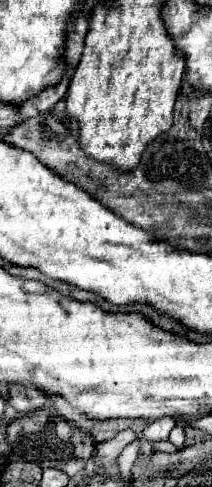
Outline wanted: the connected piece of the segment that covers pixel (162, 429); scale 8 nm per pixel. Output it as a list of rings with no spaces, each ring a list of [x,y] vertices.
[[[156,420],[156,422],[150,422],[146,424],[144,428],[144,440],[148,442],[156,442],[156,440],[168,440],[168,434],[170,430],[176,426],[176,422],[172,420]]]

